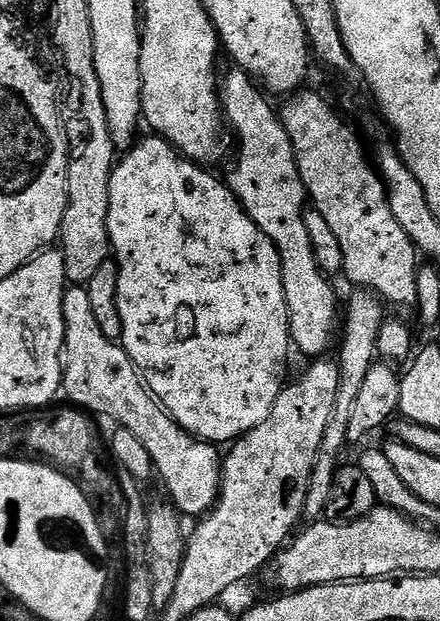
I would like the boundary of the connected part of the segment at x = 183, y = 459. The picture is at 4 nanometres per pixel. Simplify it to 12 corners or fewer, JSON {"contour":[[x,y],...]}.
{"contour":[[85,287],[64,295],[69,404],[132,431],[186,519],[218,502],[224,457],[162,408]]}

